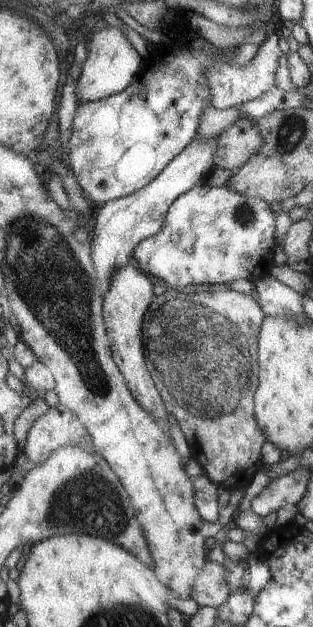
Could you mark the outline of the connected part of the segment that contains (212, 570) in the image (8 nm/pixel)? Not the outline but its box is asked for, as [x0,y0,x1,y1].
[193,560,233,608]

